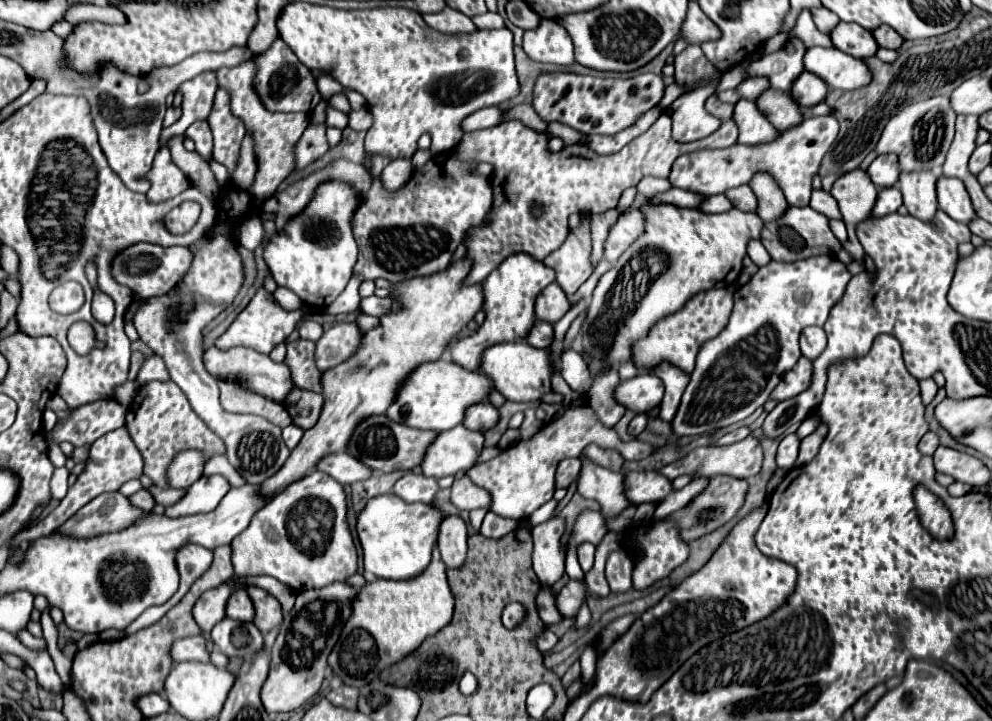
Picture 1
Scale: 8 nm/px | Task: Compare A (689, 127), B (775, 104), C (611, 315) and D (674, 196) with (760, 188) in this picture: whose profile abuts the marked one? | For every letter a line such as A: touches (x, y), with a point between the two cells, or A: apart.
A: apart
B: apart
C: touches (759, 217)
D: apart

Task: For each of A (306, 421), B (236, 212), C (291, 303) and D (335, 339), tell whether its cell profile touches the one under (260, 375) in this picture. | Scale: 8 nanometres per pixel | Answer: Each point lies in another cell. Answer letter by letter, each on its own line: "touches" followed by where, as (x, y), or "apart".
A: touches (287, 392)
B: touches (205, 368)
C: apart
D: apart

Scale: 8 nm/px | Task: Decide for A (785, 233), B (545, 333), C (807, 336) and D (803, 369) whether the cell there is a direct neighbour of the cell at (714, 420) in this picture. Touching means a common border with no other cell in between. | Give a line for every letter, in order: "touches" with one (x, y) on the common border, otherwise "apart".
A: touches (803, 258)
B: apart
C: touches (800, 335)
D: touches (783, 376)

